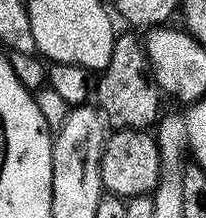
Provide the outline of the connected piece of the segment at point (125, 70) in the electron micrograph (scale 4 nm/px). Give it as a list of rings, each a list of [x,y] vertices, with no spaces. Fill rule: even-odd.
[[[118,32],[113,39],[111,59],[105,69],[100,70],[95,81],[95,104],[102,117],[114,130],[144,129],[156,126],[162,112],[163,94],[151,76],[149,57],[140,36]]]

